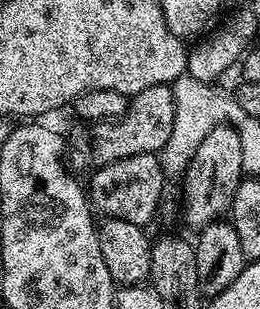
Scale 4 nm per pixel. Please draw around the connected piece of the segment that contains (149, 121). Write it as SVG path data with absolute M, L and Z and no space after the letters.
M170 85L144 87L144 91L129 98L124 115L120 115L117 121L99 121L93 126L90 153L98 165L128 159L132 155L161 154L168 135L172 133L172 119L176 119L173 88Z

